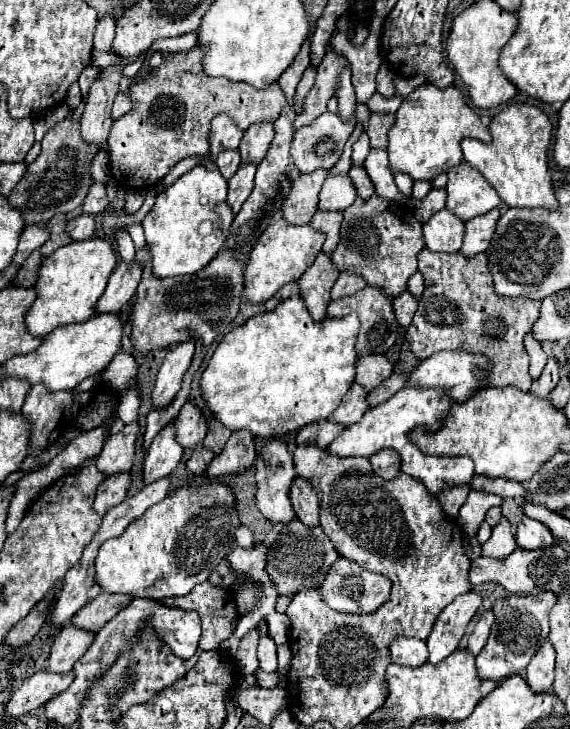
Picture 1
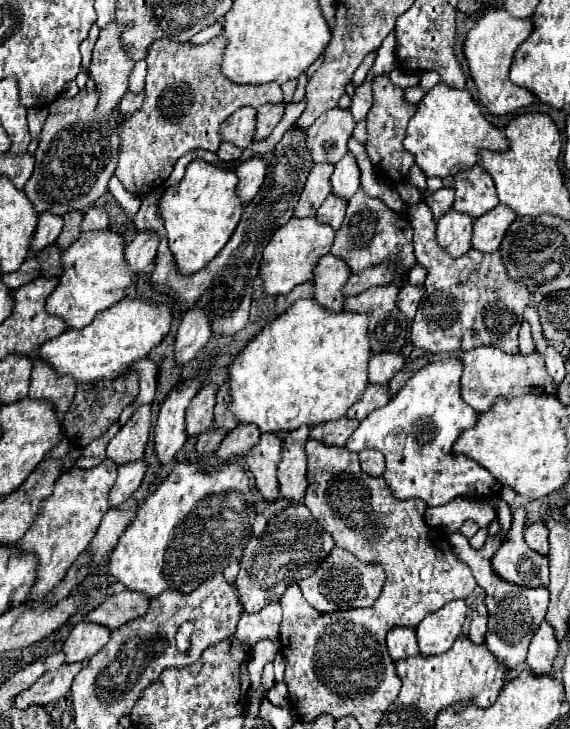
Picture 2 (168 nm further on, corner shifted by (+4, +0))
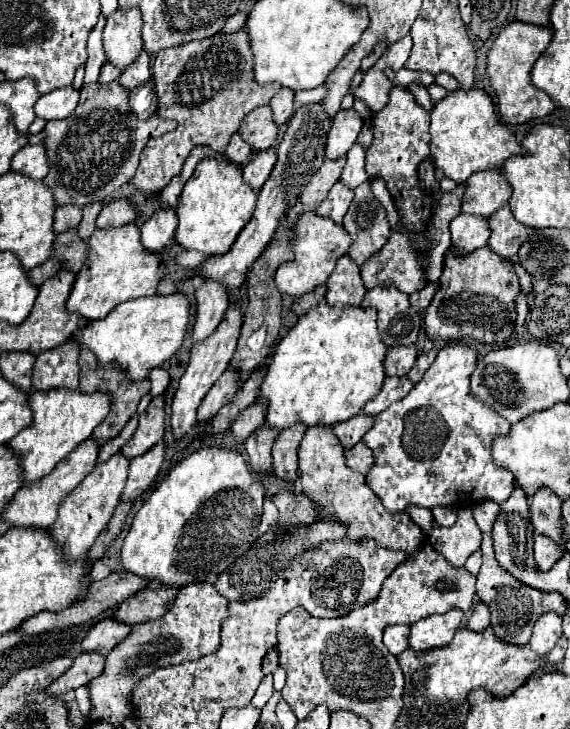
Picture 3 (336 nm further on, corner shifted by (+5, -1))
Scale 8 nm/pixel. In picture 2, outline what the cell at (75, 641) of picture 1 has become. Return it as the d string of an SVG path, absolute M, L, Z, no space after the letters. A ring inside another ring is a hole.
M80 621L62 643L62 653L66 655L64 663L70 665L90 659L90 655L98 653L108 643L108 635L110 631L98 623Z

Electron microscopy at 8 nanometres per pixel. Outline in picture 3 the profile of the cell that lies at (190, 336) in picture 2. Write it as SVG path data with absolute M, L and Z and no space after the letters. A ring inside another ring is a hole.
M215 280L201 282L201 286L195 290L195 298L197 298L197 320L193 326L193 342L201 342L221 322L229 306L229 298L227 288Z

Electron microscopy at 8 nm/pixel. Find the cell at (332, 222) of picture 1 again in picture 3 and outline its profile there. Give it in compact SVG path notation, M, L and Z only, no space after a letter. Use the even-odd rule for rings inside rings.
M337 182L331 188L331 192L327 194L327 198L319 204L319 208L315 210L315 214L325 216L325 218L331 218L337 224L341 224L347 208L351 204L351 200L353 200L353 190L347 188L343 182Z

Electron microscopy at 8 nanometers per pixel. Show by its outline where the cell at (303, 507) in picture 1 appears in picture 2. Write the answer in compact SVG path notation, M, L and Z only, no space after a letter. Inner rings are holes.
M298 427L296 431L288 433L284 441L284 457L278 465L280 493L290 503L302 503L308 489L306 453L304 453L304 445L308 441L308 429L310 427Z

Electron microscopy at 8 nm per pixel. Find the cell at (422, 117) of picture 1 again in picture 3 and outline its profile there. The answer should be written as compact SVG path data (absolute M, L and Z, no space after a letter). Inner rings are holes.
M455 90L437 102L431 112L431 156L435 166L455 182L465 182L481 170L501 170L509 156L527 154L515 134L499 120L493 100L483 90Z

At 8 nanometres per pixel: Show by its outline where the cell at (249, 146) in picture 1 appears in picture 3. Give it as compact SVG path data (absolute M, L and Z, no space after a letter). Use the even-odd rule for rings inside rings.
M281 88L273 100L271 100L271 108L273 108L273 118L277 124L285 124L291 114L293 114L293 100L295 100L295 92L289 88Z

